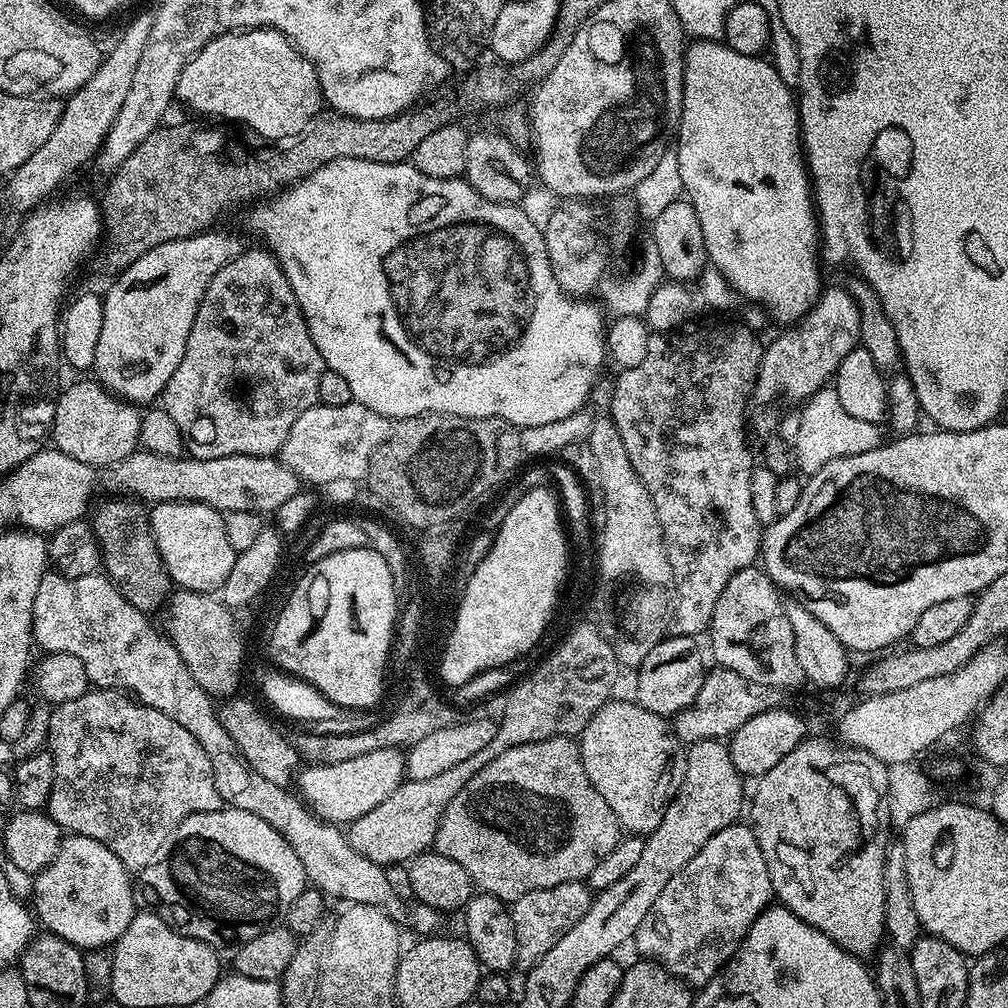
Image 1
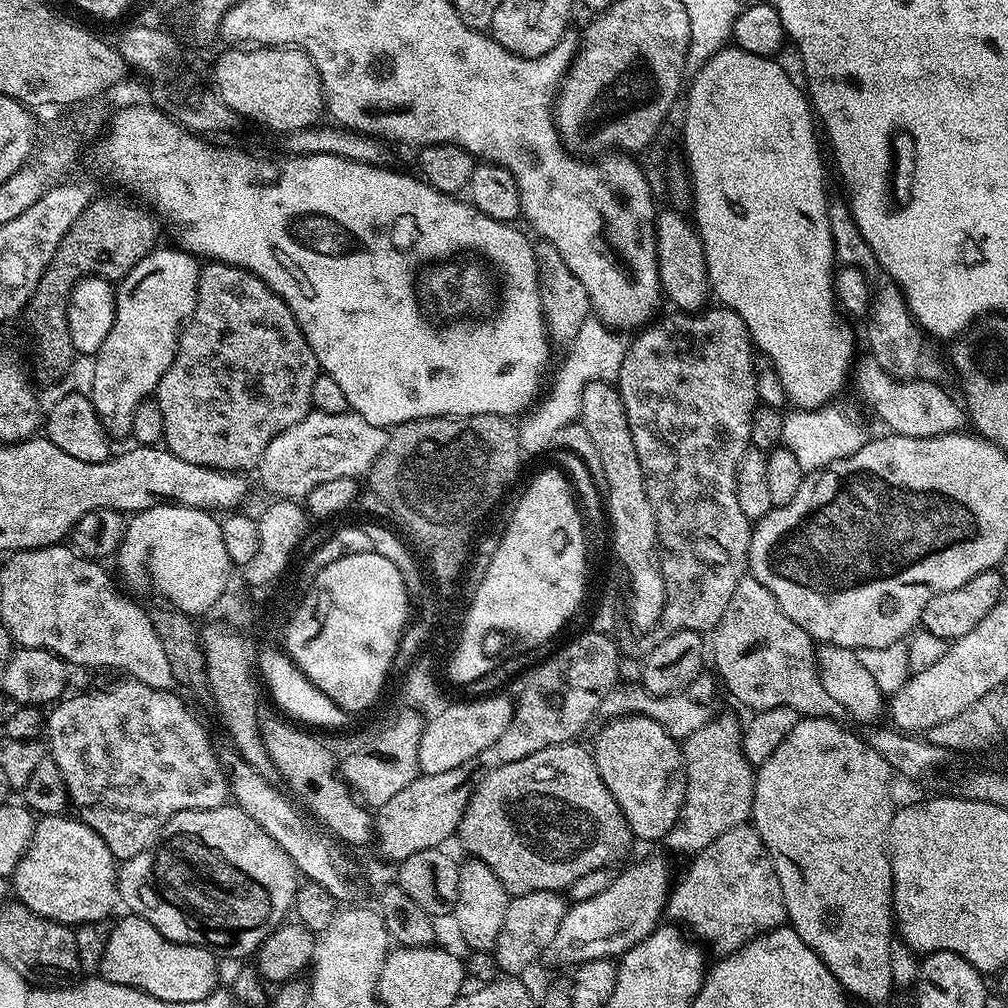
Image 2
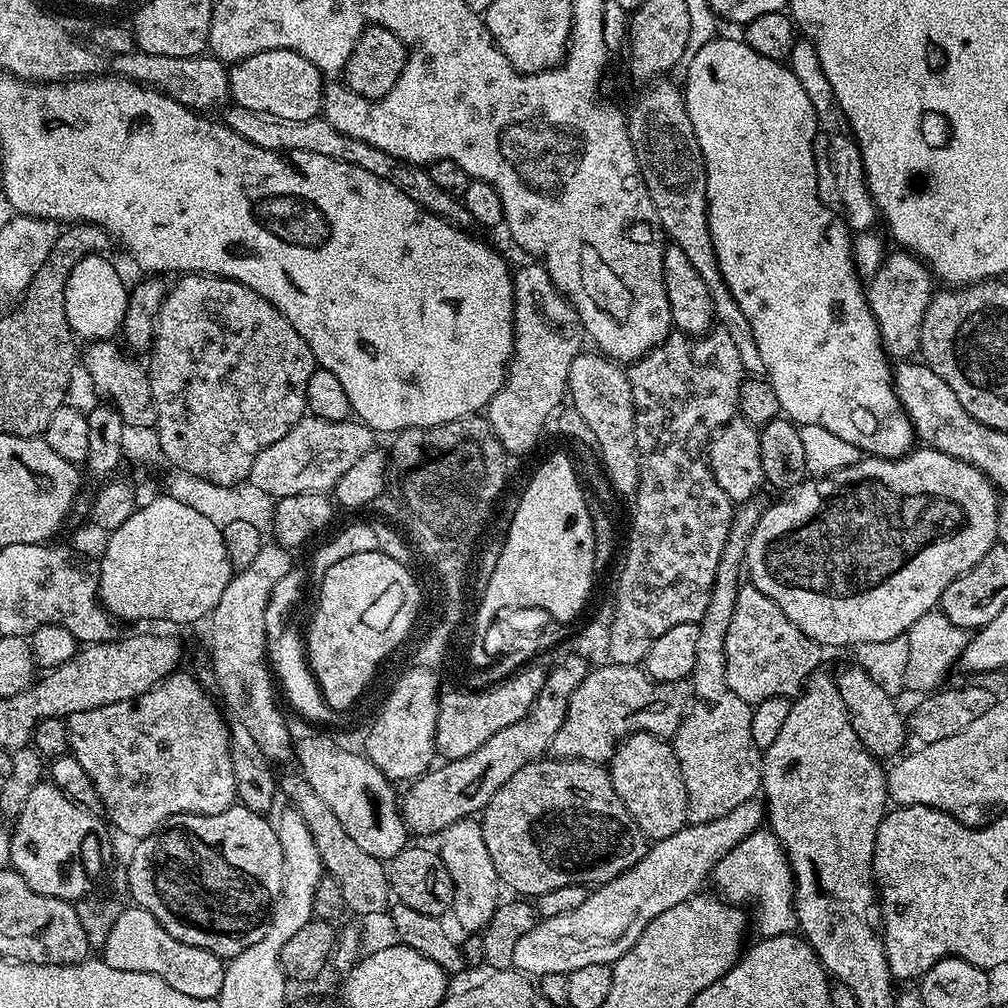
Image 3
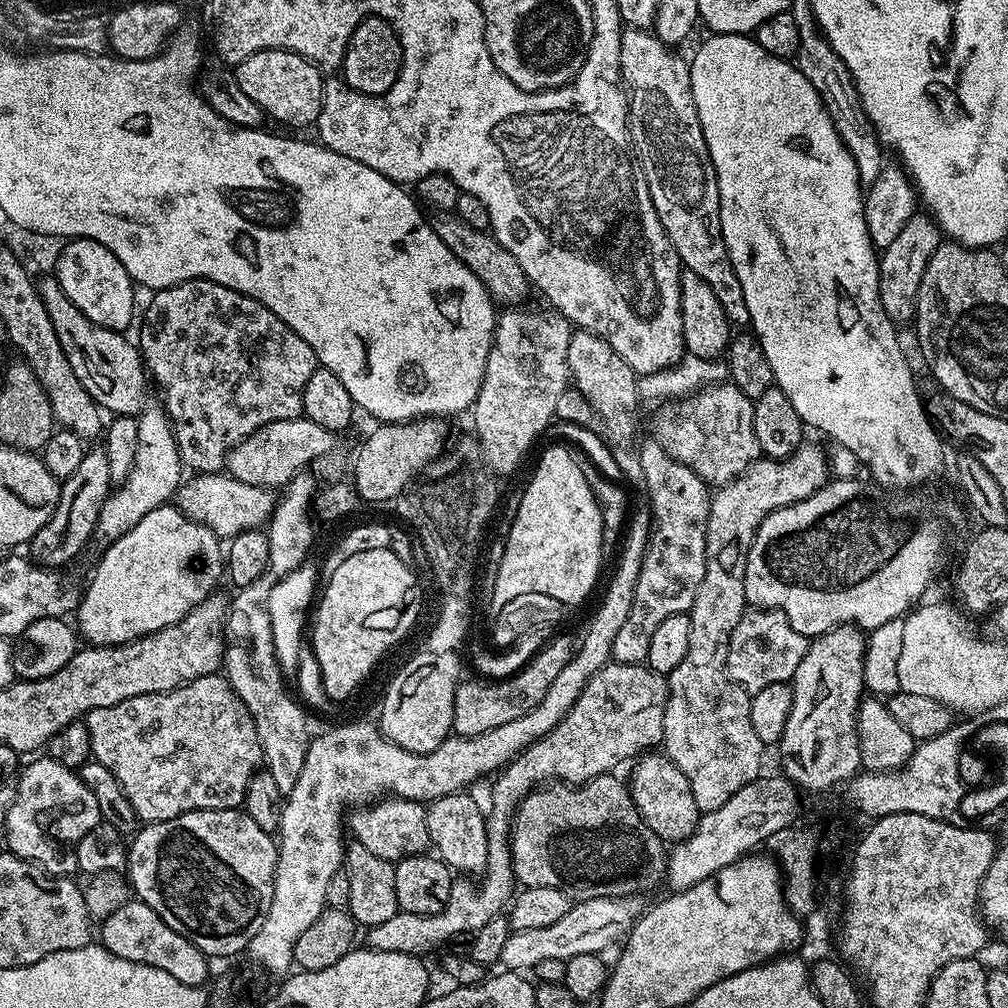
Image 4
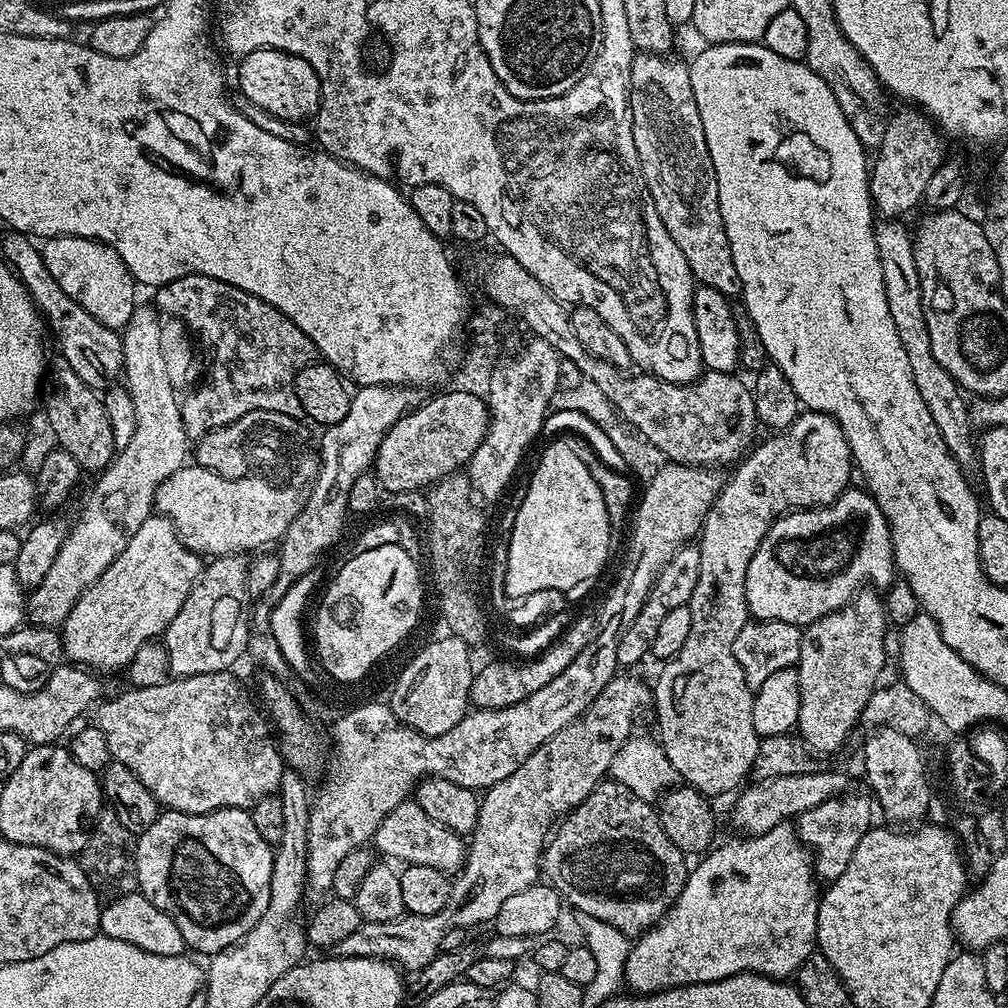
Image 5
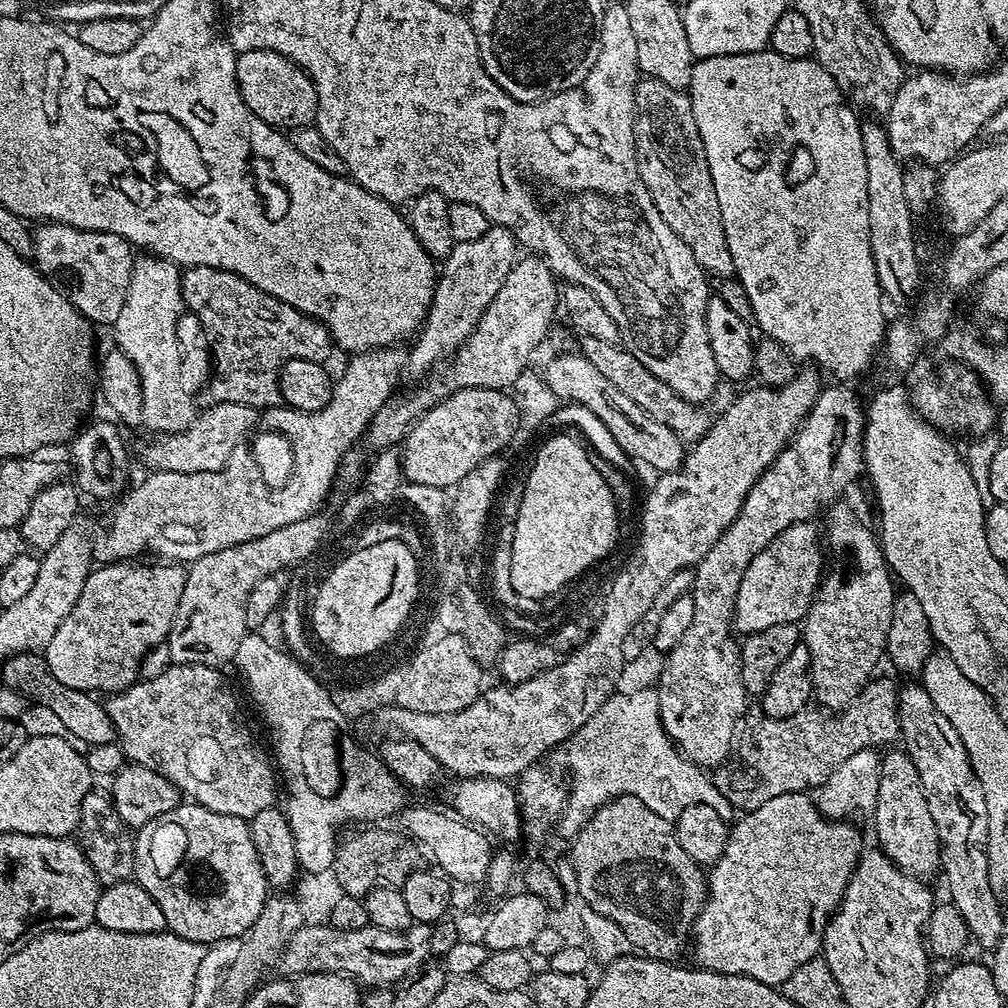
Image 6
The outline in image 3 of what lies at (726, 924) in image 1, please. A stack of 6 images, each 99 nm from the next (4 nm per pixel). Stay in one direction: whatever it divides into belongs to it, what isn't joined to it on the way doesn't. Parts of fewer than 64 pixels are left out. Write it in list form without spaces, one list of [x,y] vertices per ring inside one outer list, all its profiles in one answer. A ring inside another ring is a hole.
[[[761,826],[756,832],[746,836],[720,862],[718,862],[710,877],[711,883],[716,883],[715,891],[729,902],[744,902],[752,900],[751,911],[754,913],[754,928],[760,931],[761,937],[791,936],[797,931],[796,907],[794,906],[794,890],[796,882],[792,879],[792,868],[788,865],[788,856],[778,842],[778,838],[767,827]]]

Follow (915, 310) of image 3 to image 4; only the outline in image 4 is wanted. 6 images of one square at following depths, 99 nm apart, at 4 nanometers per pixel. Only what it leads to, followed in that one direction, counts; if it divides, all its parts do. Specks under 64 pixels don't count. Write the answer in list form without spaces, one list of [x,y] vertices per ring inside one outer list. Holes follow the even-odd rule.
[[[914,214],[907,220],[901,233],[890,242],[890,246],[883,249],[879,257],[879,300],[893,323],[909,323],[915,317],[916,294],[926,270],[926,262],[930,262],[940,243],[942,233],[936,221],[927,214]]]

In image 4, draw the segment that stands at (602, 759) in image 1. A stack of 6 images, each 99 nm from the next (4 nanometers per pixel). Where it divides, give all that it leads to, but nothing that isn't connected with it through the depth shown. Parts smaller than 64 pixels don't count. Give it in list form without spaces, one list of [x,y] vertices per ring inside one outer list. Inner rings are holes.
[[[644,754],[635,761],[636,769],[630,779],[632,801],[638,814],[658,834],[658,838],[675,845],[694,834],[702,815],[698,802],[694,802],[694,790],[690,790],[690,782],[669,756],[663,754]]]

